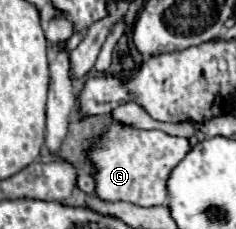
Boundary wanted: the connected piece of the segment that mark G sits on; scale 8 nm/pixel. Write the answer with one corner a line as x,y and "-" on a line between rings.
112,121
100,147
90,153
96,165
96,195
104,201
130,201
134,205
164,205
168,195
168,177
188,153
188,139
170,137
164,131
142,131

